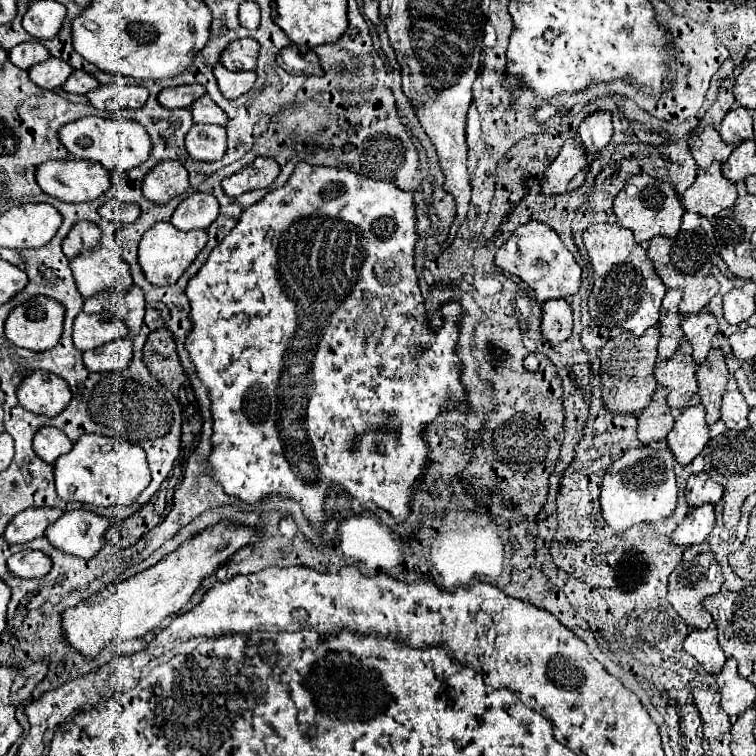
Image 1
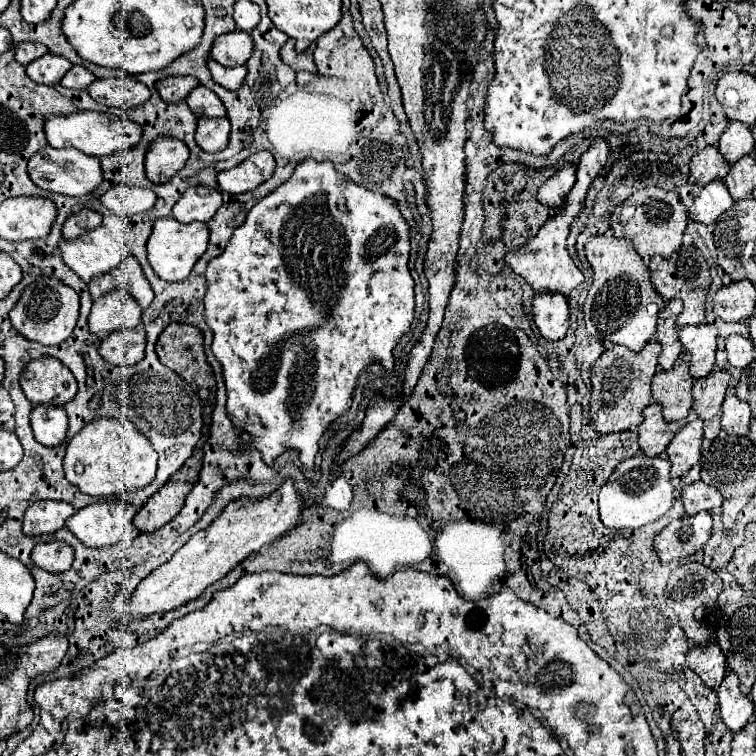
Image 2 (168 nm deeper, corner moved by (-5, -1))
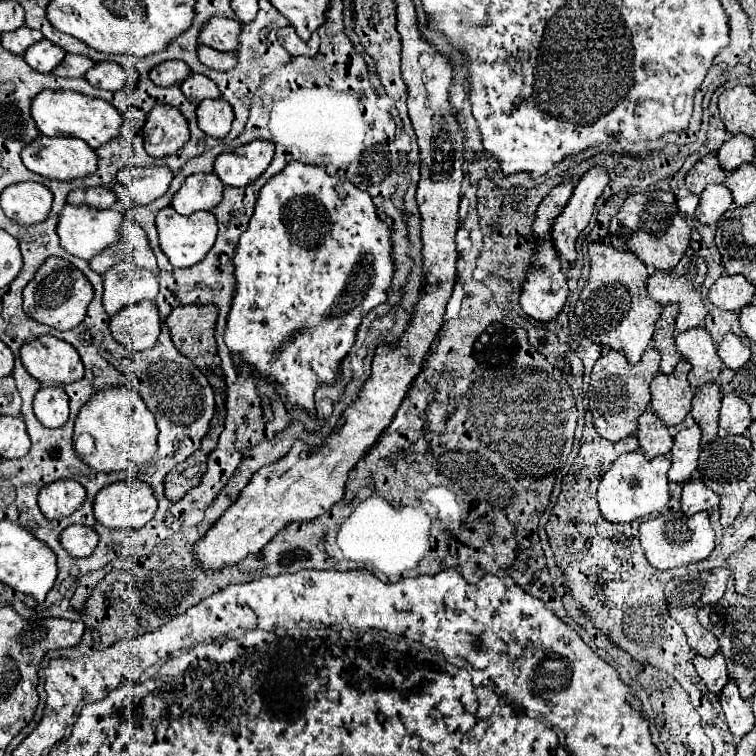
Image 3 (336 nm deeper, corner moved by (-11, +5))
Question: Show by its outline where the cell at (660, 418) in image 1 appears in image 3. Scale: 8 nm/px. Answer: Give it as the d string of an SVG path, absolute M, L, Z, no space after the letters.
M645 410L637 418L637 440L639 440L639 448L649 460L657 456L667 456L673 446L673 438L667 426L663 426L659 418L653 416L651 410Z

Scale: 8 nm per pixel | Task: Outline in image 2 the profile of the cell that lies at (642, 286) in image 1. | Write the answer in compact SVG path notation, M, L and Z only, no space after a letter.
M593 236L585 246L587 260L593 268L593 288L583 306L585 328L591 336L623 344L633 352L639 352L649 342L657 328L657 318L665 306L661 294L655 290L649 268L635 252L633 244L615 236Z

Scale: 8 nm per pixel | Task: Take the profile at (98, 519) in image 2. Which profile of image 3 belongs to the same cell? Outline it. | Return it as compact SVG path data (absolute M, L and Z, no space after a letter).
M119 480L99 490L93 510L107 528L143 528L157 510L157 498L143 480Z

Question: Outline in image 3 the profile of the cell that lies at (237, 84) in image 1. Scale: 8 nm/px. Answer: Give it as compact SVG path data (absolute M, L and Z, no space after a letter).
M203 44L197 46L197 56L205 66L213 70L229 70L231 66L235 66L235 56L231 52L217 52Z

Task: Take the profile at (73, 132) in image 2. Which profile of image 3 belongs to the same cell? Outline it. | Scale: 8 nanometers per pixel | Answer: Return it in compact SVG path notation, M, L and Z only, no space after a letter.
M43 90L31 100L31 116L35 120L35 126L45 136L75 136L85 140L93 150L99 148L103 142L109 142L115 138L115 134L121 132L123 118L121 112L99 98L91 98L85 94L79 94L75 90Z

